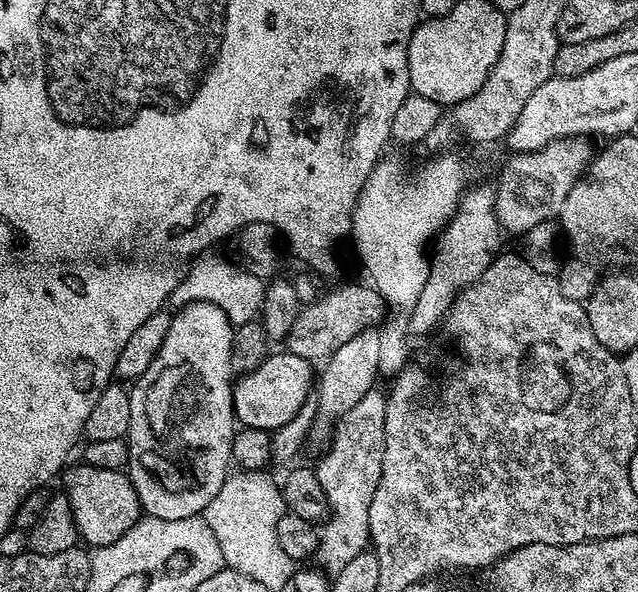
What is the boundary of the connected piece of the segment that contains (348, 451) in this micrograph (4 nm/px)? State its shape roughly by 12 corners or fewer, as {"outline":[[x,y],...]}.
{"outline":[[367,393],[336,422],[316,477],[330,515],[322,568],[368,552],[387,400]]}

